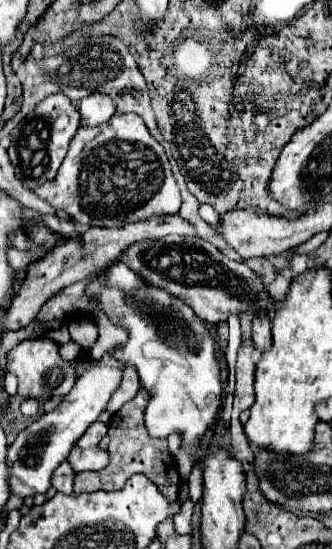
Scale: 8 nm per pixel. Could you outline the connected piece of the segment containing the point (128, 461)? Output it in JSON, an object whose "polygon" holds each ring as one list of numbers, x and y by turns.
{"polygon":[[141,389,137,393,137,397,129,403,125,403,109,421,109,465,97,473,97,471,85,471,85,473,77,473,75,475,75,491,77,493,93,493,93,491,113,491,113,489,121,489,123,483,129,479,129,475,135,473,143,473,147,475,159,489,159,493,169,499,175,501,179,495,179,473,177,473,177,463,175,457,169,453,167,449,167,439,155,439,149,437,147,429,145,429,145,405,149,401,149,393,145,389]]}

